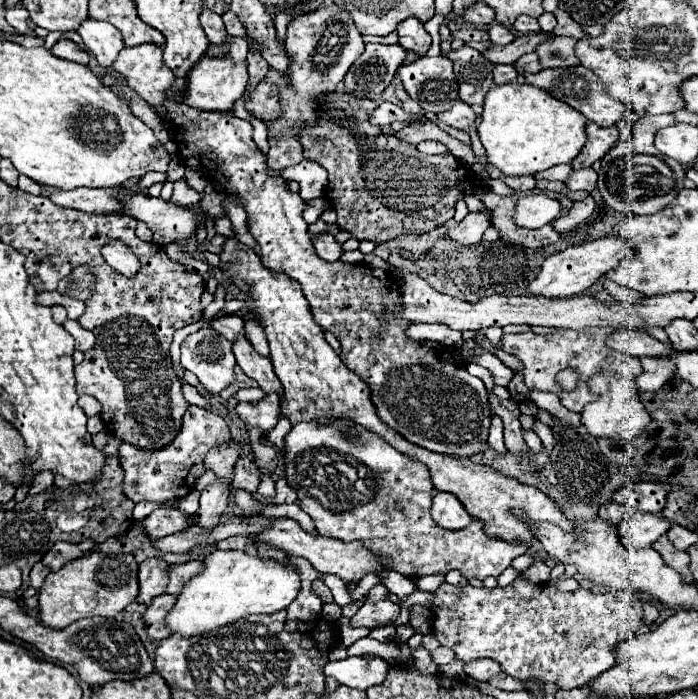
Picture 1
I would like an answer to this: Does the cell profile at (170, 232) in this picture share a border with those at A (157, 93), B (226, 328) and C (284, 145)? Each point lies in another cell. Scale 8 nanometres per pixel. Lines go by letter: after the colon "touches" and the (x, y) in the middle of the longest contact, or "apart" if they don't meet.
A: apart
B: apart
C: apart

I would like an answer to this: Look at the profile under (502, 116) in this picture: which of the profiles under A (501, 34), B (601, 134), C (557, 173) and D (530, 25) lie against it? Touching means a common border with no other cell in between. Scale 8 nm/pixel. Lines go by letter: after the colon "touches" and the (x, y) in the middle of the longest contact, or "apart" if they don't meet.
A: apart
B: touches (583, 144)
C: touches (552, 166)
D: apart

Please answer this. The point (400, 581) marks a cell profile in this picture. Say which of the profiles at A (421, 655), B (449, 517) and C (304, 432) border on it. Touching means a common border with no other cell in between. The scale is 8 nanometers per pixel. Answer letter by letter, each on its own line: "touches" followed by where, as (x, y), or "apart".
A: apart
B: apart
C: touches (401, 573)

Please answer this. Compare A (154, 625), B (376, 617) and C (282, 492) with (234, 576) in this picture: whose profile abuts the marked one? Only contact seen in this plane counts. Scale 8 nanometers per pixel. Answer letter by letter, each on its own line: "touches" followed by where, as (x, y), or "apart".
A: touches (167, 614)
B: apart
C: apart

